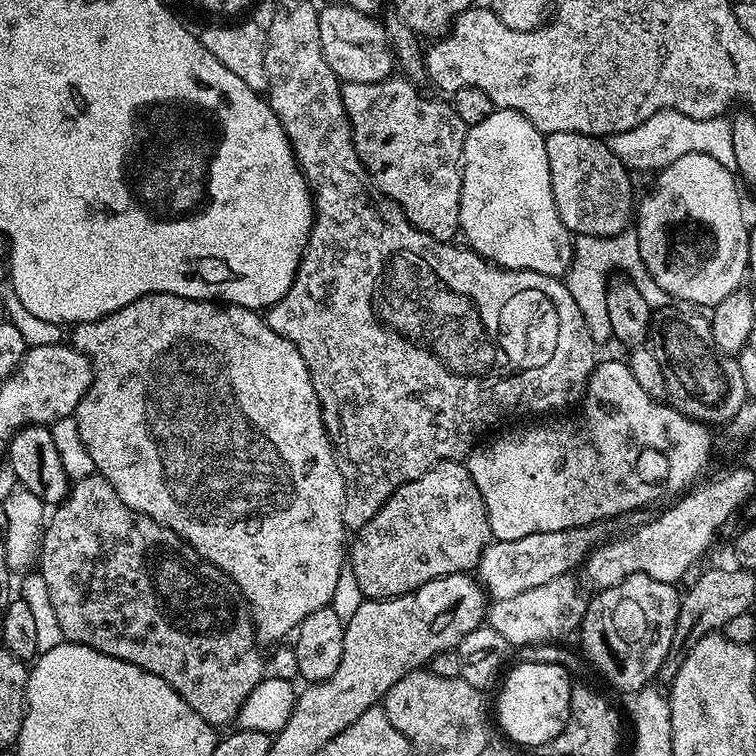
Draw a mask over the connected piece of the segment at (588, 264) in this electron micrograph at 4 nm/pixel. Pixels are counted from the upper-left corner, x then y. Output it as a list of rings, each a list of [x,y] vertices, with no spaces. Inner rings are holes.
[[[627,228],[619,232],[618,235],[610,236],[576,236],[573,239],[571,266],[564,281],[570,290],[571,297],[578,305],[578,310],[582,311],[587,328],[598,346],[604,346],[604,343],[608,340],[611,341],[613,337],[610,330],[610,314],[607,313],[606,307],[606,294],[608,293],[608,281],[614,274],[612,273],[614,270],[622,271],[619,273],[622,273],[634,286],[638,287],[642,296],[646,298],[647,304],[653,310],[666,310],[673,305],[682,314],[698,314],[699,317],[704,317],[709,322],[714,318],[715,305],[696,305],[682,299],[673,300],[662,286],[658,286],[653,276],[646,270],[645,263],[642,262],[635,229]]]

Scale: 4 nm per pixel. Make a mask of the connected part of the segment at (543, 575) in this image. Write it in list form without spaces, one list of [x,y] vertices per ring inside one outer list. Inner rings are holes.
[[[604,522],[578,526],[570,530],[546,530],[538,534],[526,534],[526,538],[514,538],[513,540],[492,540],[484,552],[480,555],[480,562],[474,572],[478,577],[485,593],[493,601],[515,598],[517,594],[523,594],[525,590],[534,590],[534,586],[542,586],[545,582],[559,576],[567,576],[573,570],[579,569],[588,555],[595,548],[609,539],[609,525]]]

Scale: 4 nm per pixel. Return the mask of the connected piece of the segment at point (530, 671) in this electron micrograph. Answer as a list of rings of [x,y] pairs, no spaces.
[[[525,662],[518,664],[512,673],[509,671],[503,677],[499,685],[500,697],[496,704],[494,700],[494,716],[495,719],[496,716],[500,719],[501,730],[509,736],[507,739],[513,745],[525,744],[528,748],[539,749],[549,744],[566,726],[574,680],[562,665]]]

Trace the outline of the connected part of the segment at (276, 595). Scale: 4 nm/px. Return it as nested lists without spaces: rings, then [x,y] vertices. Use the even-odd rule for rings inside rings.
[[[155,292],[122,306],[122,310],[114,310],[114,314],[103,316],[100,320],[75,325],[70,332],[70,344],[87,356],[92,364],[92,385],[78,402],[74,419],[90,458],[94,458],[96,472],[114,486],[118,498],[122,498],[130,510],[146,514],[154,518],[154,522],[174,530],[174,534],[182,537],[200,555],[200,559],[221,568],[236,583],[252,613],[257,644],[279,645],[283,636],[291,637],[295,633],[302,618],[314,614],[314,610],[329,607],[337,589],[338,576],[346,565],[344,479],[338,470],[332,439],[324,425],[318,394],[314,394],[310,370],[302,354],[298,354],[294,342],[282,338],[282,334],[274,334],[267,319],[251,308]]]

